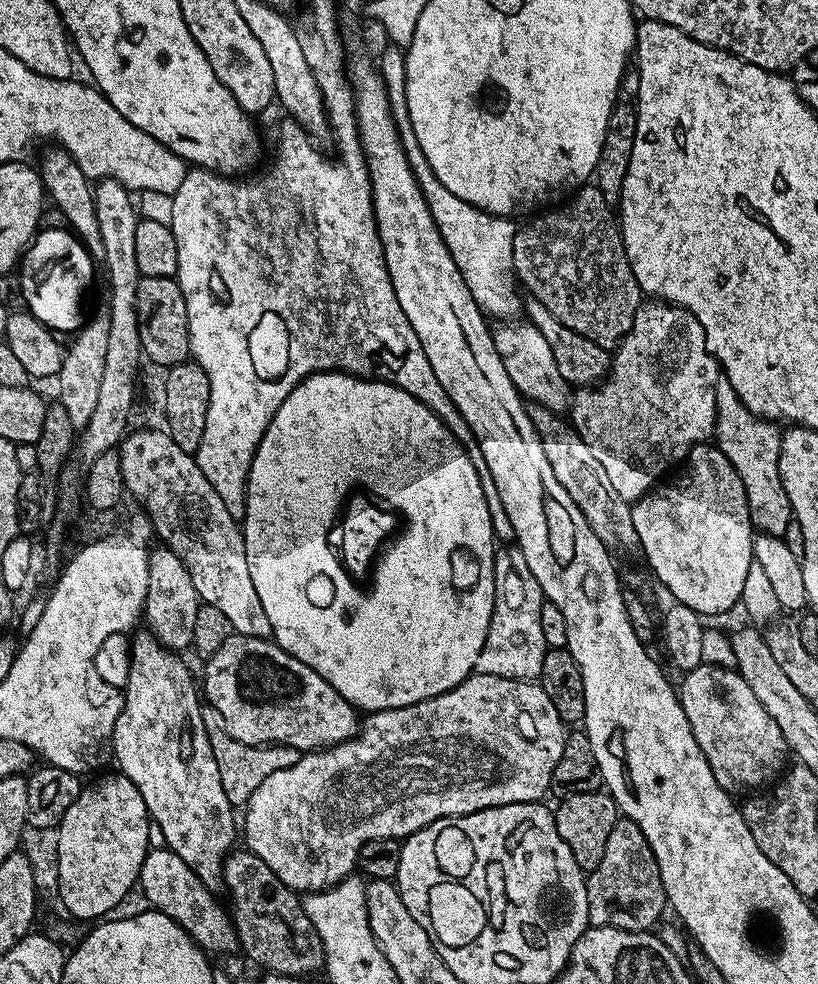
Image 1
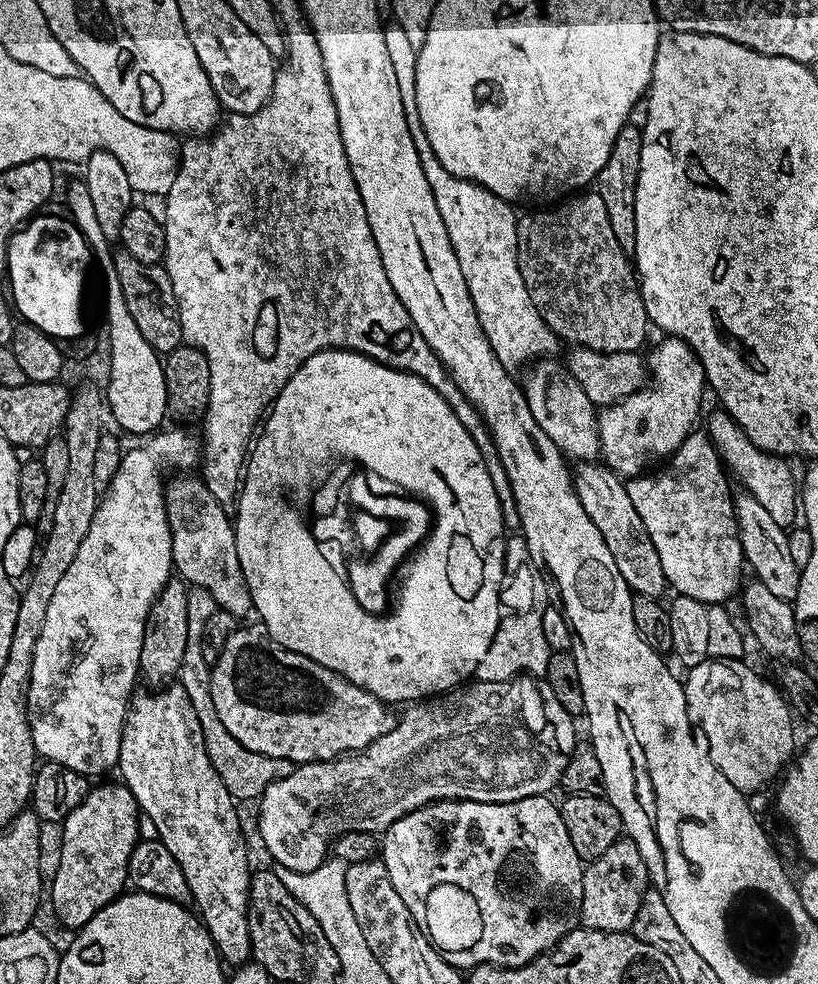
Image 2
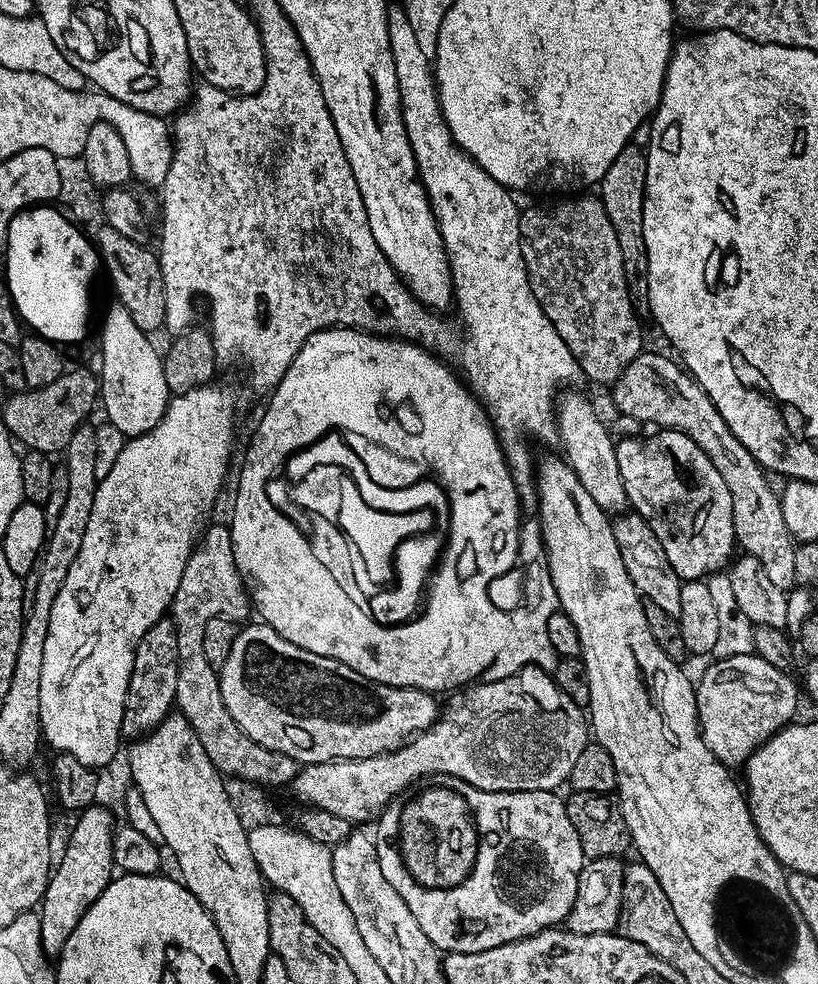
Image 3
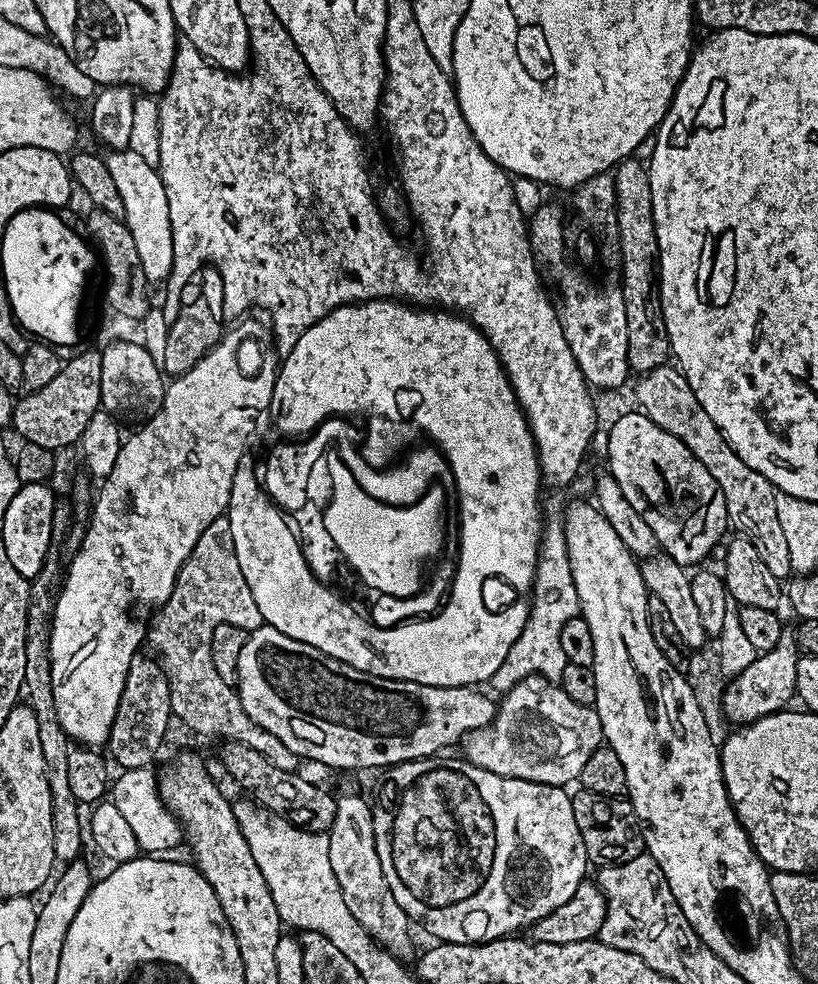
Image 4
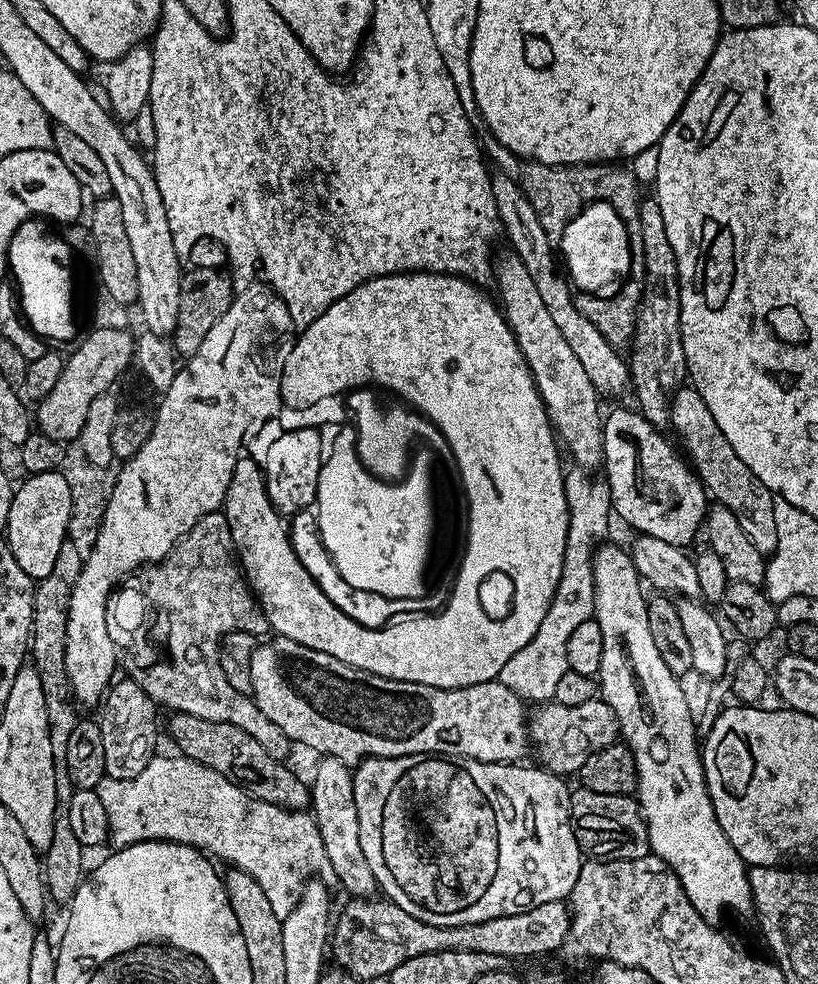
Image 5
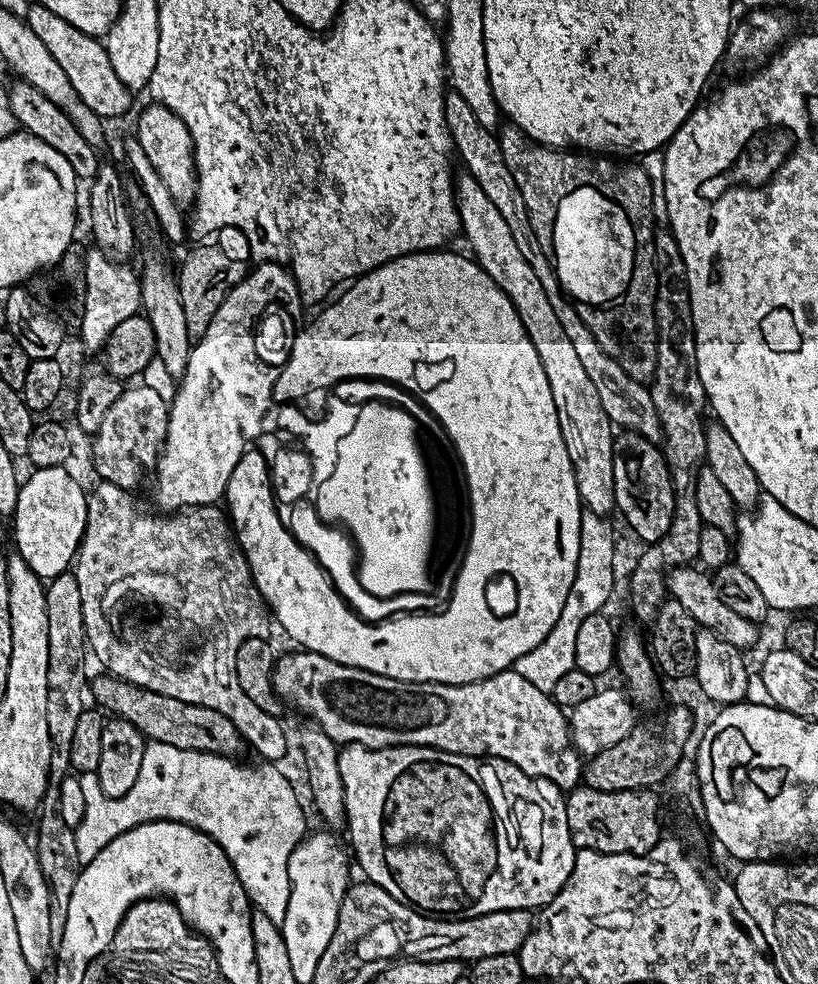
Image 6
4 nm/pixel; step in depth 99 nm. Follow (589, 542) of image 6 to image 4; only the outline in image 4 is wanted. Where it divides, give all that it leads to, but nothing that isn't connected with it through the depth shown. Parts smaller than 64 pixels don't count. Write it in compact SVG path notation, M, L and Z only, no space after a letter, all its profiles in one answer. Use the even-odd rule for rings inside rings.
M559 511L547 513L542 524L540 542L540 558L536 562L536 578L531 589L528 621L518 634L518 642L510 646L510 654L506 654L506 662L498 666L490 681L491 691L496 694L508 692L520 680L528 676L543 676L546 680L559 682L562 670L568 664L566 654L562 654L560 631L570 618L580 615L578 590L574 590L574 576L570 574L570 558L566 554L566 534L564 533L564 517Z

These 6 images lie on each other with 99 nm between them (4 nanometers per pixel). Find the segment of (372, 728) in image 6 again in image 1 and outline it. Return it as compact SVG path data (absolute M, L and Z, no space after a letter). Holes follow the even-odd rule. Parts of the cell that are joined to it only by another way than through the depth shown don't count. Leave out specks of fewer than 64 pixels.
M233 634L226 642L222 642L222 650L218 650L214 655L207 657L205 664L208 665L204 668L204 684L202 680L203 699L217 712L220 723L235 740L241 740L247 744L289 744L303 754L305 752L315 752L321 748L330 748L334 744L340 744L343 740L349 740L351 736L357 735L357 708L350 702L346 702L346 698L342 698L338 694L338 690L334 690L334 686L330 686L330 682L326 682L326 678L322 678L322 674L314 674L314 670L310 670L310 666L306 666L306 662L298 662L298 658L286 654L286 650L279 648L271 639L263 640L253 636Z

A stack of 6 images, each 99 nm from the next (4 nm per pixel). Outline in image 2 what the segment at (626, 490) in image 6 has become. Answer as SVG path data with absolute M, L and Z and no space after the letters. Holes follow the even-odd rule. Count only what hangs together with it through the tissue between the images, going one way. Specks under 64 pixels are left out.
M694 430L661 468L661 472L631 477L626 487L658 550L668 588L709 606L724 604L735 592L737 595L742 584L740 571L746 568L726 465L707 431Z

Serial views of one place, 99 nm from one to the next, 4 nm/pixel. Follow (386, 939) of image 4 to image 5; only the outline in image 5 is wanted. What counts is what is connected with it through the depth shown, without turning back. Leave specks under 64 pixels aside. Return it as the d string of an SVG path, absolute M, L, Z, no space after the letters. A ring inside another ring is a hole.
M325 755L310 779L310 812L322 834L322 846L326 846L326 858L334 866L339 887L344 887L349 897L368 898L377 891L374 870L362 854L362 834L358 826L358 810L354 806L353 769L336 756Z

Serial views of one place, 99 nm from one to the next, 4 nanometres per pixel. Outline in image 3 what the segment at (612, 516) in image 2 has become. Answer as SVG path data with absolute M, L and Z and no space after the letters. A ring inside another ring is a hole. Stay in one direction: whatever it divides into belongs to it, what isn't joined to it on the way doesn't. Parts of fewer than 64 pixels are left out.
M620 514L612 520L614 542L618 542L618 554L622 554L622 566L626 566L626 574L630 574L630 582L634 582L637 592L647 603L666 610L666 614L679 617L682 610L681 578L674 574L670 562L666 558L666 550L662 550L662 542L650 530L650 526L641 516Z

